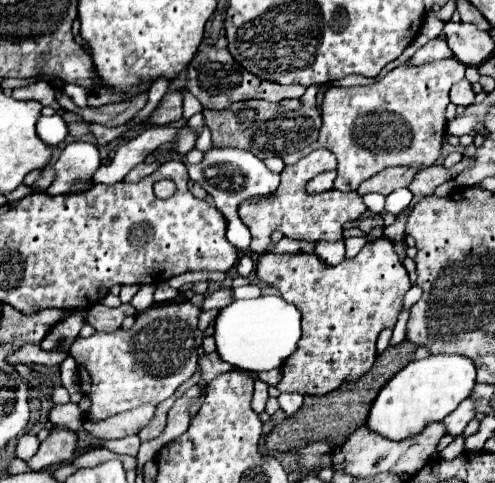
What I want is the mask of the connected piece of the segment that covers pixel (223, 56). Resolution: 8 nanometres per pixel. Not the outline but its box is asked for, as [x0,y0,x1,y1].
[186,48,306,110]

